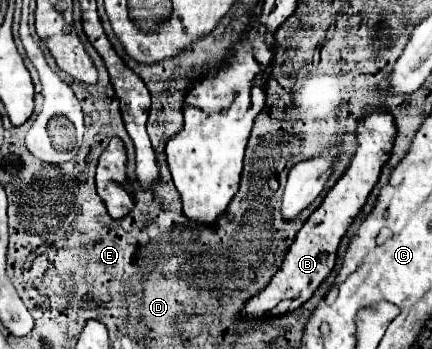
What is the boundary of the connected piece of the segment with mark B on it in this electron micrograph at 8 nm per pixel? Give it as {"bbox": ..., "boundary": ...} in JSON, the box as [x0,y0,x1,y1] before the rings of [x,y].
{"bbox":[243,111,395,319],"boundary":[[[375,111],[375,113],[369,113],[363,119],[359,119],[357,153],[353,155],[349,169],[345,171],[345,175],[341,175],[341,179],[335,183],[335,187],[327,193],[323,205],[305,221],[305,225],[297,233],[297,239],[291,245],[291,249],[283,261],[283,267],[277,271],[277,275],[271,279],[271,283],[265,287],[265,291],[261,291],[253,299],[249,299],[249,303],[245,303],[243,315],[247,319],[257,319],[257,317],[267,315],[271,311],[271,307],[277,307],[283,299],[291,299],[289,311],[295,311],[315,293],[315,289],[321,285],[321,281],[331,273],[331,269],[335,265],[337,247],[339,247],[341,237],[345,235],[347,227],[353,223],[353,219],[365,205],[369,191],[377,183],[381,167],[391,155],[393,139],[395,139],[395,123],[387,111]]]}

